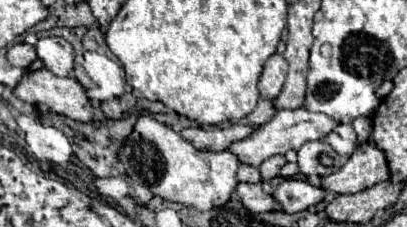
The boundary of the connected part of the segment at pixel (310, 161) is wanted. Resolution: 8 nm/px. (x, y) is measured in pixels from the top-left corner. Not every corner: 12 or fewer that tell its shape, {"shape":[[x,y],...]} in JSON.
{"shape":[[323,140],[305,142],[299,170],[329,176],[341,168],[341,156]]}

